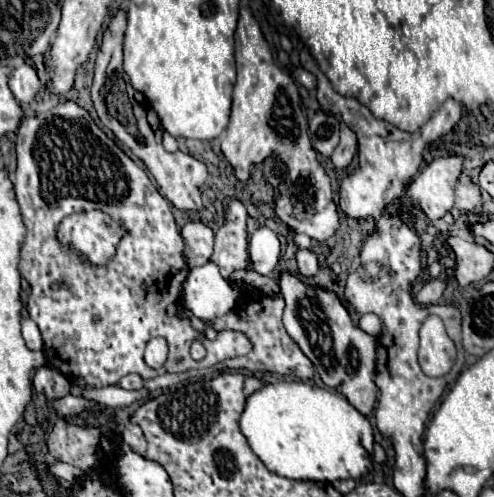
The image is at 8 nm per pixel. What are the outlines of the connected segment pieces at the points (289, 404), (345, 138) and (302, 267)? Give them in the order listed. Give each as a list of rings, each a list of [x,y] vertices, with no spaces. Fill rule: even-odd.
[[[277,381],[265,383],[253,395],[247,397],[245,409],[239,419],[241,433],[245,435],[251,451],[263,461],[263,465],[287,479],[297,481],[337,481],[337,479],[359,479],[372,469],[374,435],[371,423],[343,395],[321,389],[303,381]]]
[[[341,125],[341,141],[331,155],[331,163],[335,165],[335,169],[345,169],[351,163],[355,151],[357,151],[355,133],[347,125]]]
[[[299,249],[295,259],[297,259],[297,265],[299,265],[299,273],[301,273],[303,277],[315,277],[315,275],[317,275],[319,265],[317,265],[317,255],[315,255],[313,251],[309,251],[309,249]]]

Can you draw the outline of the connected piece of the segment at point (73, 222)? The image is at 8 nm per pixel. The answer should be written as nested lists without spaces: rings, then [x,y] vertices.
[[[103,211],[69,215],[59,225],[59,239],[79,249],[91,263],[107,263],[115,253],[119,235],[119,225]]]

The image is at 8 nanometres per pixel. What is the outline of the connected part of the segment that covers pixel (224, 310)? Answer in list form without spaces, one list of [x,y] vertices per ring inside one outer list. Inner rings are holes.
[[[209,261],[201,267],[193,267],[183,283],[185,307],[203,321],[213,321],[243,305],[243,287],[221,277],[219,267]]]

